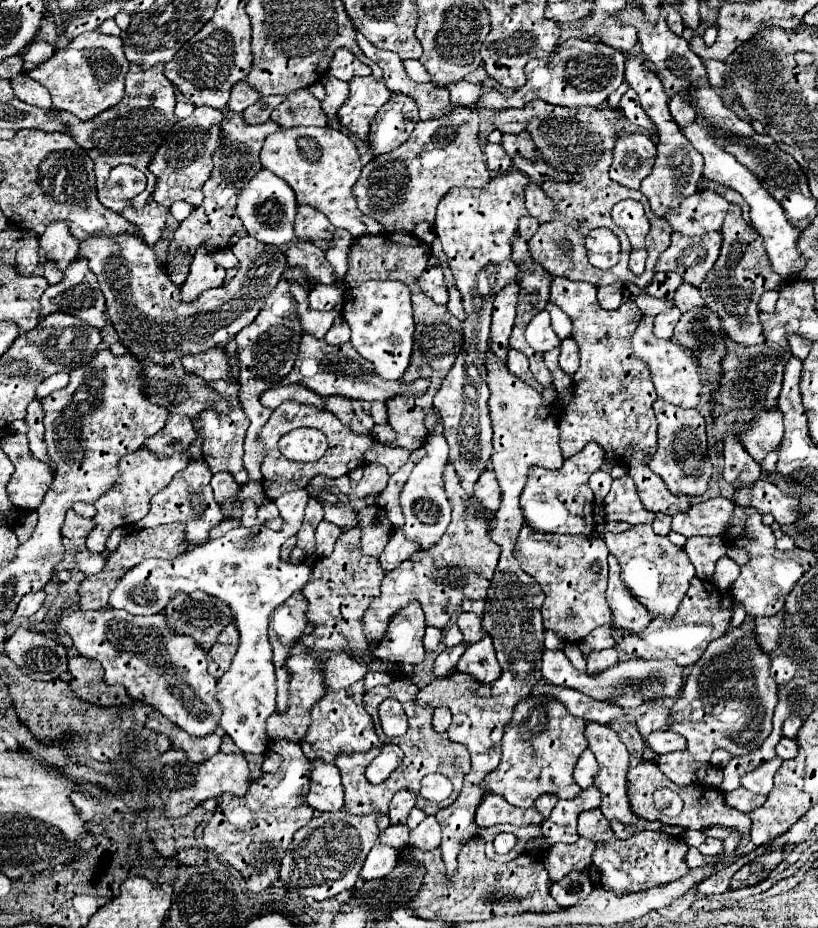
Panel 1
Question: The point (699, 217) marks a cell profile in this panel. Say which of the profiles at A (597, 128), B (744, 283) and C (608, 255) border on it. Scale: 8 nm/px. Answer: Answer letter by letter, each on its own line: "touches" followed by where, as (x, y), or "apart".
A: touches (668, 223)
B: touches (724, 217)
C: apart

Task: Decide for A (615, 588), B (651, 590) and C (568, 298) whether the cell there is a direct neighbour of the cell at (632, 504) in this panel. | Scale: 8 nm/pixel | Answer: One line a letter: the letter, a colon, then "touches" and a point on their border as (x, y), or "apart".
A: apart
B: touches (640, 523)
C: touches (638, 494)

